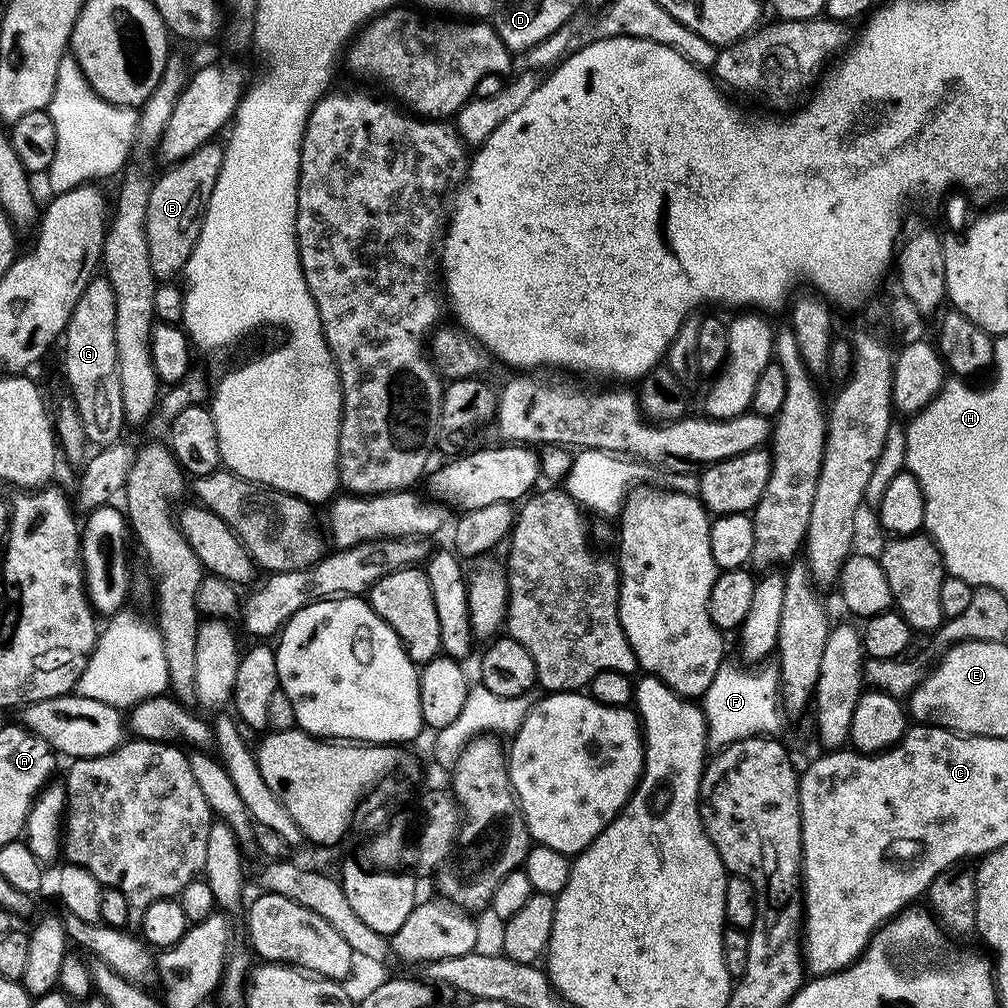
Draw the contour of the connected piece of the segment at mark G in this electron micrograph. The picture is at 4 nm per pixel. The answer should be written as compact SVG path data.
M93 278L86 286L86 290L82 290L82 298L78 298L62 337L62 345L64 344L64 376L68 379L69 390L72 391L69 392L70 399L76 404L78 418L82 418L85 441L89 445L96 444L94 446L105 446L119 441L122 436L120 431L126 428L120 375L116 369L115 321L114 290L110 286L110 282L106 278Z

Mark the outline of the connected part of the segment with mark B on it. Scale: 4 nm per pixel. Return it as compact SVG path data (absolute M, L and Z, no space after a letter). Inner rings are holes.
M216 142L203 144L194 154L171 165L159 177L153 179L150 190L150 206L146 208L146 242L150 246L152 273L157 281L168 282L183 273L188 259L200 237L204 225L204 211L210 202L210 194L222 170L224 148Z

